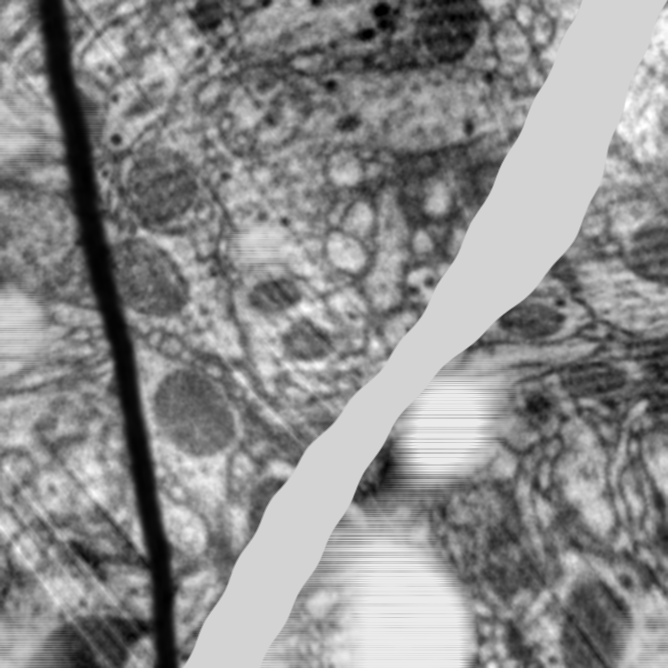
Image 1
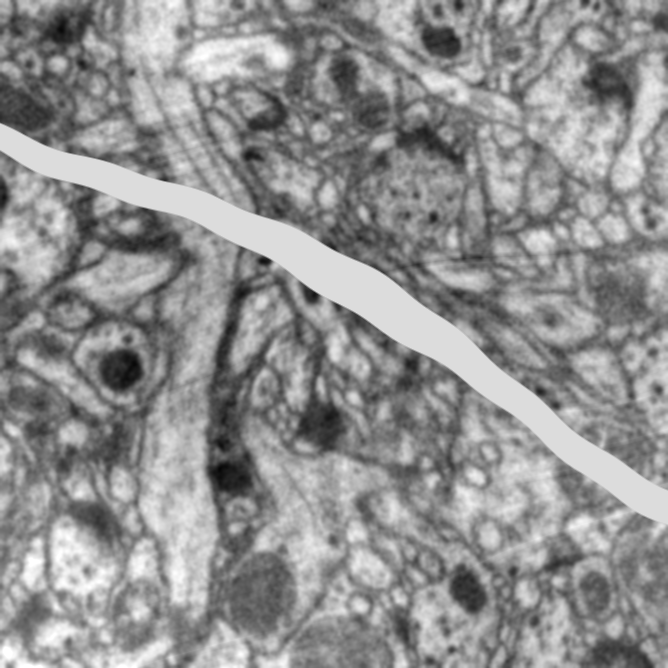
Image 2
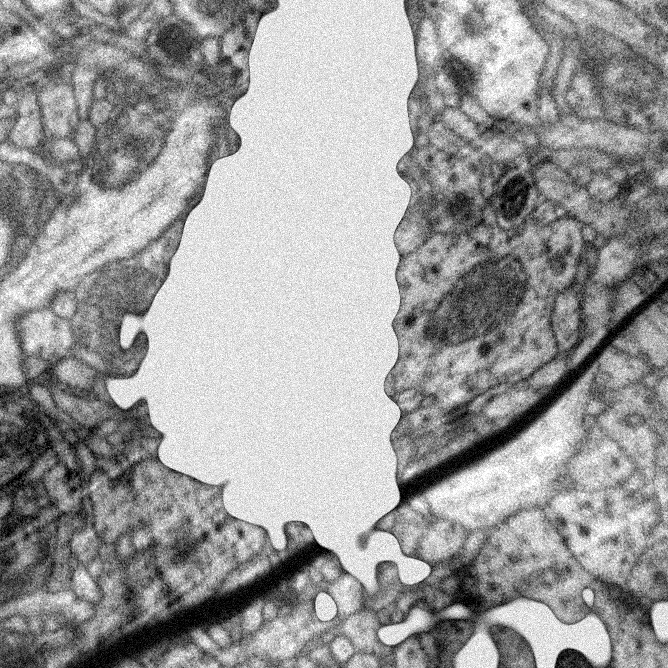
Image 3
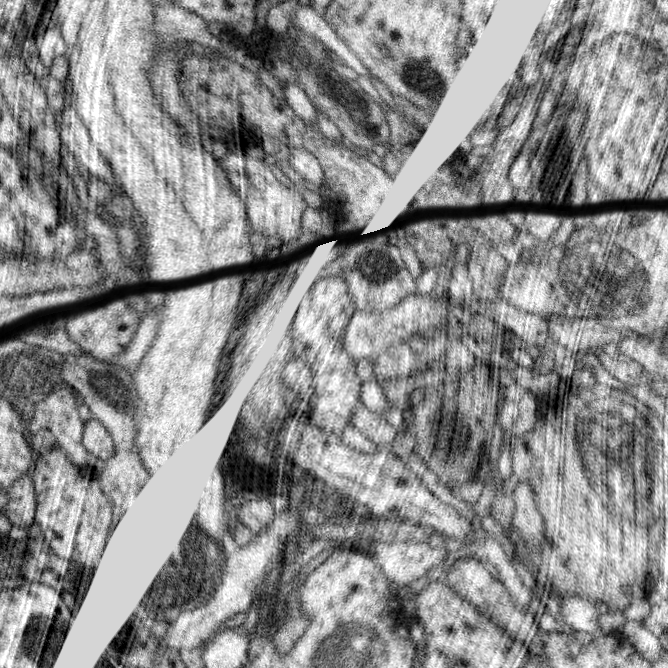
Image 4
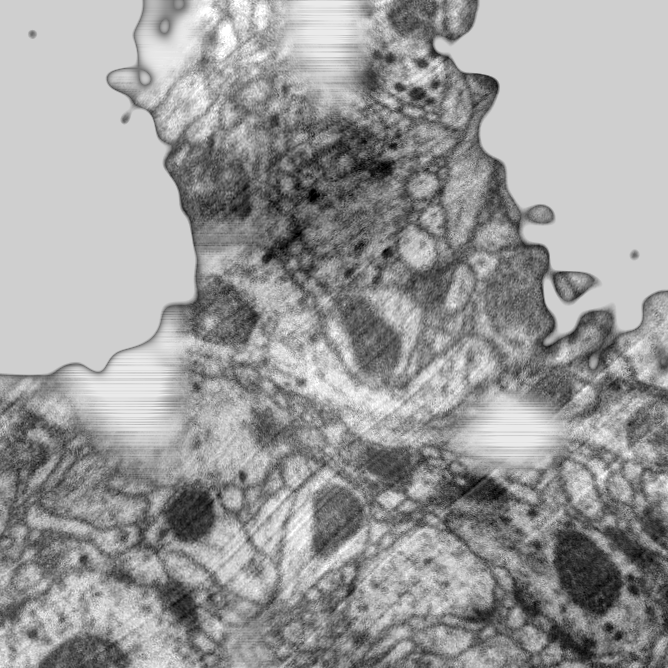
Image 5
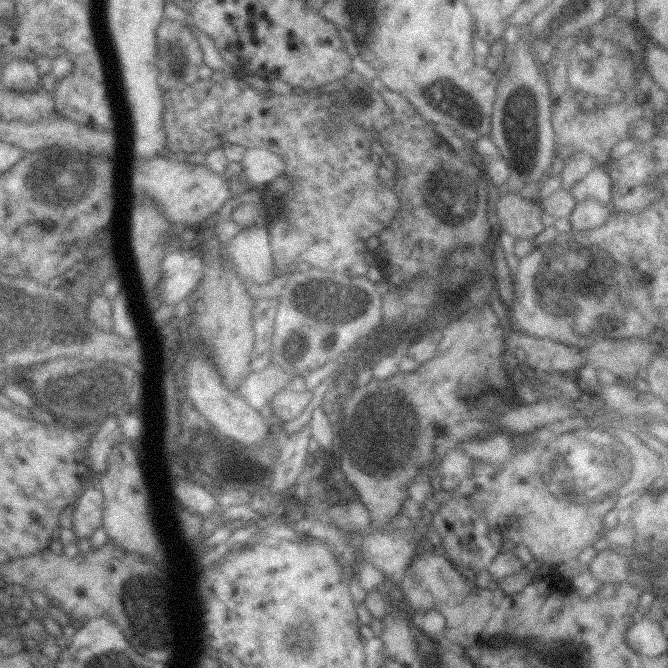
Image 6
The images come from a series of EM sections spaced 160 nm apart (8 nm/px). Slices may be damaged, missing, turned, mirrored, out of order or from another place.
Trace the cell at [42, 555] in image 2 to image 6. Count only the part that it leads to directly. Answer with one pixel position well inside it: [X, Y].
[86, 518]

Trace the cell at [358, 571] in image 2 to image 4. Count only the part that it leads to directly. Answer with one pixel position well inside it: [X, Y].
[403, 563]

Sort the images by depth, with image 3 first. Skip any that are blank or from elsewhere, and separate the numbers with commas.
3, 5, 1, 6, 4, 2

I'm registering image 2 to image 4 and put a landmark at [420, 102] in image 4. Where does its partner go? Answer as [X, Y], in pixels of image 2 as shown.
[445, 80]

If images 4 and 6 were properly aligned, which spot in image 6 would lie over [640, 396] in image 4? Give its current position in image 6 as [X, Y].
[631, 425]

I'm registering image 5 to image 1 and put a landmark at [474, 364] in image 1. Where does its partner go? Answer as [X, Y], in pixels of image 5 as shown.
[453, 370]

